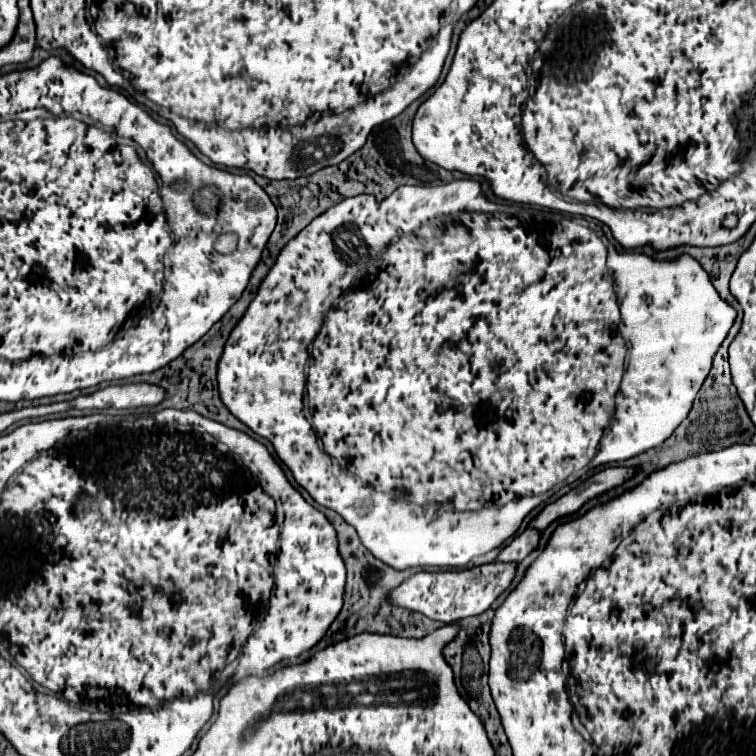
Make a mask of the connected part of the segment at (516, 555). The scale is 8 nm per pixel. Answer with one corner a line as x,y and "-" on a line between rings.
524,529
520,531
500,553
498,553
498,561
522,561
530,555
532,549
538,547
540,543
540,529

